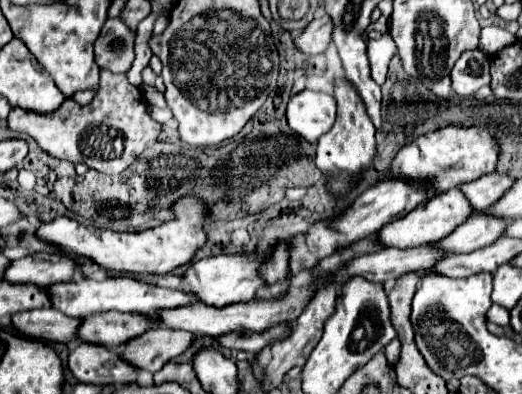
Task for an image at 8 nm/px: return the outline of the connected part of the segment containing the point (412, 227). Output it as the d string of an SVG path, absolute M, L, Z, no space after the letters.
M456 187L456 189L450 189L446 193L436 193L434 197L430 197L428 201L420 203L416 209L406 213L404 217L398 217L398 219L386 223L378 231L376 237L386 247L398 247L398 249L420 247L420 245L434 243L434 241L450 235L450 231L454 231L454 227L458 227L458 223L464 223L470 217L470 211L472 211L470 203L466 203L464 195L460 193L460 187Z

